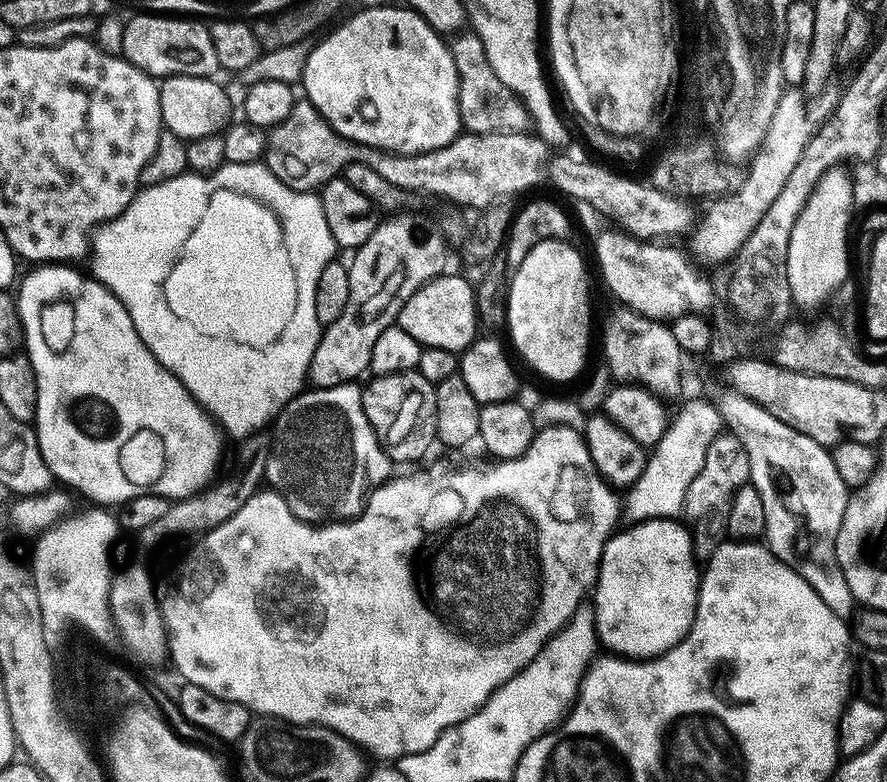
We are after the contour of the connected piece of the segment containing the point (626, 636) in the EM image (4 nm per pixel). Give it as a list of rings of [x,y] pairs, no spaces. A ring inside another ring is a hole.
[[[669,518],[667,520],[642,520],[628,526],[628,529],[617,531],[604,544],[604,553],[600,555],[600,572],[596,575],[596,587],[594,589],[594,607],[596,610],[596,635],[599,643],[608,647],[609,653],[615,654],[621,658],[631,658],[634,660],[650,660],[661,656],[663,652],[669,650],[675,644],[681,644],[684,641],[684,635],[692,629],[692,623],[696,617],[696,607],[700,601],[700,577],[701,569],[696,569],[698,563],[694,555],[692,546],[692,533],[679,519]]]

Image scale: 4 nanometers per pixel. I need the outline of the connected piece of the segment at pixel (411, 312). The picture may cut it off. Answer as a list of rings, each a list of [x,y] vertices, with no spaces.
[[[441,274],[428,284],[423,284],[409,300],[402,306],[400,311],[399,325],[410,338],[414,338],[426,348],[441,348],[460,354],[464,349],[469,348],[472,341],[477,339],[478,321],[476,318],[476,294],[471,283],[467,284],[460,276],[448,276]]]

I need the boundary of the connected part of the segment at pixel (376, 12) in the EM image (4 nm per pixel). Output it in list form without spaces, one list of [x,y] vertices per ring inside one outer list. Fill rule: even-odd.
[[[364,8],[340,24],[321,44],[315,43],[306,60],[303,95],[347,140],[398,154],[438,150],[461,135],[458,86],[454,58],[441,33],[412,8]]]

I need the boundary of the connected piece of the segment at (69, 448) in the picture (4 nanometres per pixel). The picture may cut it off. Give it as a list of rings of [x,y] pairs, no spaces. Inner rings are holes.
[[[48,262],[43,266],[36,266],[32,273],[21,279],[20,293],[15,293],[16,312],[20,315],[20,326],[22,329],[22,348],[26,353],[28,361],[34,366],[34,378],[38,382],[38,402],[36,403],[36,418],[34,427],[38,446],[42,450],[42,458],[46,466],[50,466],[53,477],[60,480],[69,489],[77,488],[86,499],[92,500],[96,506],[119,506],[125,504],[130,498],[138,498],[138,494],[158,494],[164,496],[170,502],[184,500],[193,496],[196,492],[202,492],[217,479],[216,467],[220,464],[220,455],[224,452],[224,440],[221,425],[213,419],[211,413],[195,400],[182,386],[182,382],[138,338],[138,330],[134,322],[130,322],[130,314],[118,302],[118,298],[104,284],[99,284],[91,275],[83,276],[75,272],[74,267],[65,266],[60,262]]]

